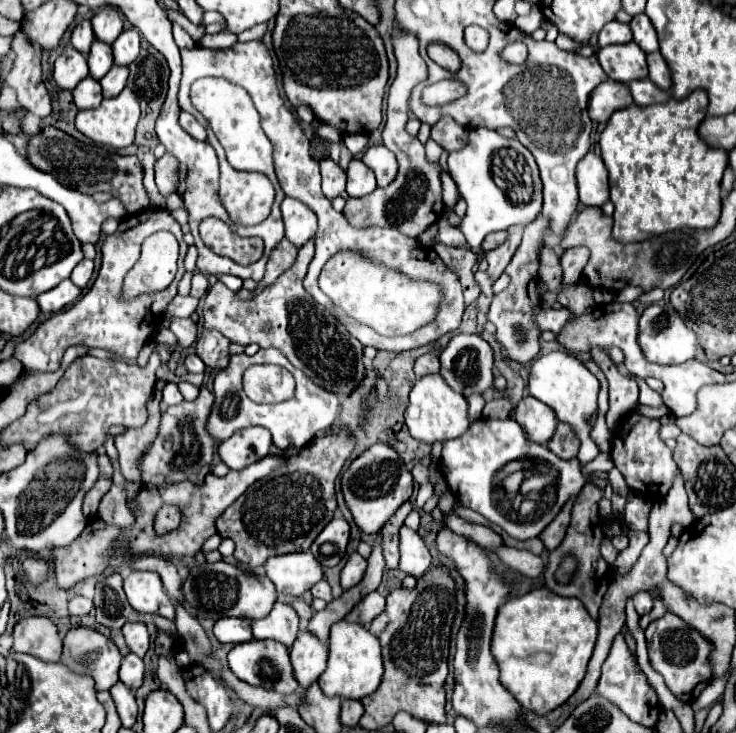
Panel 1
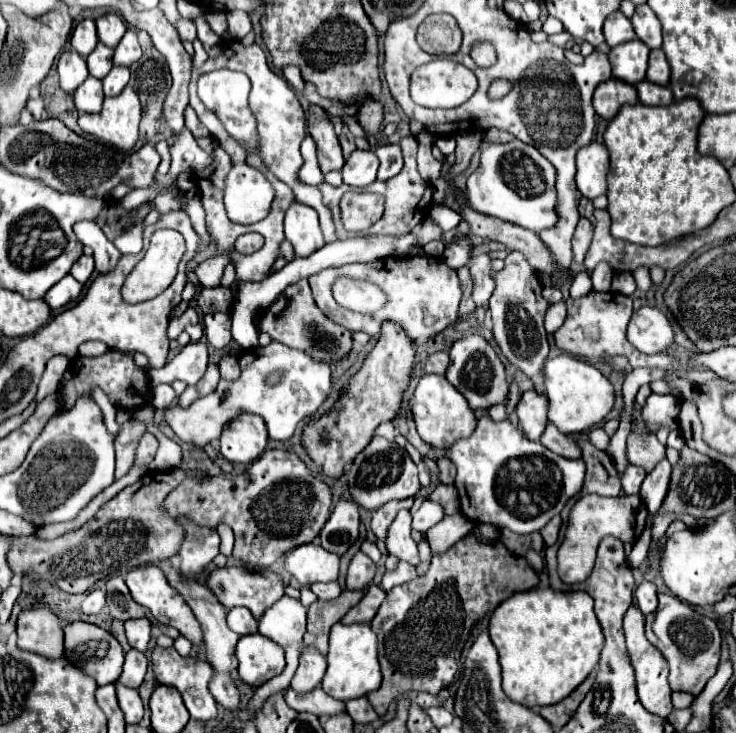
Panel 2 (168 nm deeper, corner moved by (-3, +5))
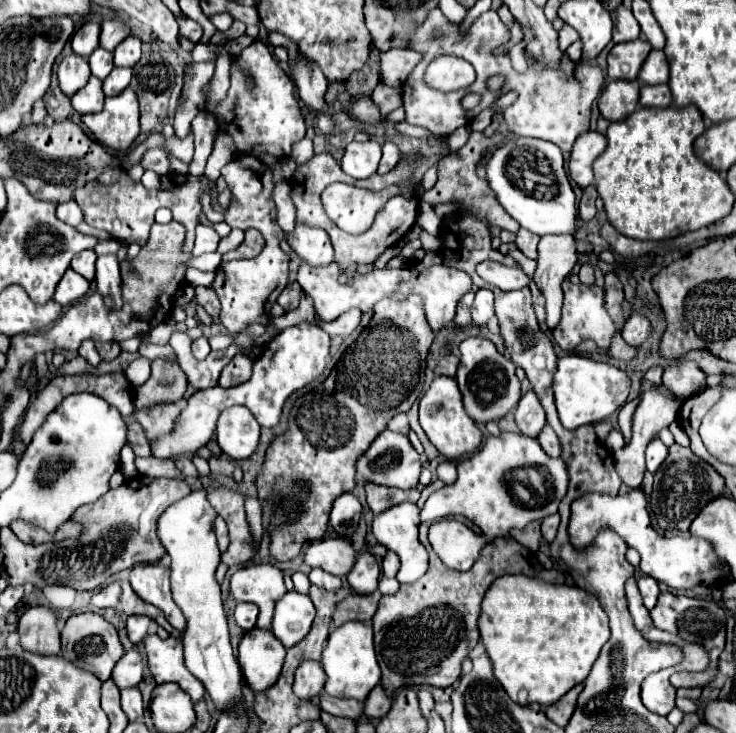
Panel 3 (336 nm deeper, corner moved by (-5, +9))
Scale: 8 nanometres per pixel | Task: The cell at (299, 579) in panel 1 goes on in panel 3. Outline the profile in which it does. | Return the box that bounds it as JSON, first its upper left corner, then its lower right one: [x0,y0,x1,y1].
[303,538,355,576]

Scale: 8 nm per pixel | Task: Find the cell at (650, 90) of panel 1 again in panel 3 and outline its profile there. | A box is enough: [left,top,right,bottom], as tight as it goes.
[639,84,673,106]

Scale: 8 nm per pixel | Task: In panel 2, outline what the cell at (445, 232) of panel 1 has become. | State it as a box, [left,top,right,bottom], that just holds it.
[443,238,473,268]

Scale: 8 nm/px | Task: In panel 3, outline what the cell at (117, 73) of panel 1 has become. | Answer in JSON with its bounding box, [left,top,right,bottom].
[103,68,133,96]

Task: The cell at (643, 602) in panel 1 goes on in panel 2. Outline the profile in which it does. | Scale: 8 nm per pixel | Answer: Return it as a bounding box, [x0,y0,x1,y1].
[635,580,657,614]

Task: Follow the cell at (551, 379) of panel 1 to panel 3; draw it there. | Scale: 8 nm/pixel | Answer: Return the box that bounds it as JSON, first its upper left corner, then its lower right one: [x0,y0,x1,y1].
[553,356,629,430]

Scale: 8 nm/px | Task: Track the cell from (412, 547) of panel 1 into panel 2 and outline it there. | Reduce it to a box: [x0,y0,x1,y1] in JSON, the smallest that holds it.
[385,510,419,564]

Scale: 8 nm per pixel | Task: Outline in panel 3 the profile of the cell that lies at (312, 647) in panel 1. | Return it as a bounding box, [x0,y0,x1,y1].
[293,660,325,698]

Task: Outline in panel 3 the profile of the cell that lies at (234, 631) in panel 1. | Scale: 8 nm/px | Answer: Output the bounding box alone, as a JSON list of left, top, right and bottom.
[235,602,257,630]

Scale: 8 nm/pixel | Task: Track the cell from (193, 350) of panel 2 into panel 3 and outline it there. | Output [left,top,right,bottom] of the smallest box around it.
[193,336,211,360]

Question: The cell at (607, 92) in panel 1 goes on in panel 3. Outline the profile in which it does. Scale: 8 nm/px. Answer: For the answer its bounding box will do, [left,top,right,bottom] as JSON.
[599,80,641,122]

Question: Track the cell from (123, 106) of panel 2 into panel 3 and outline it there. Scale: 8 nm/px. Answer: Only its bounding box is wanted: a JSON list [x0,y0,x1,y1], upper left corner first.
[81,88,139,150]

